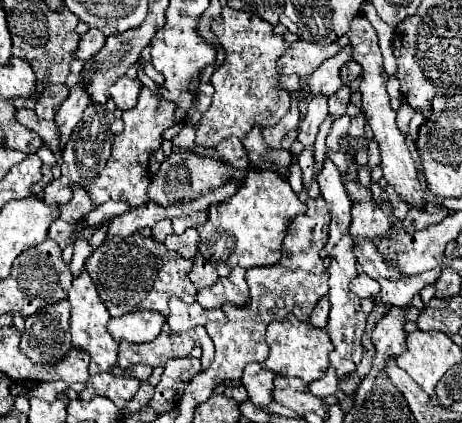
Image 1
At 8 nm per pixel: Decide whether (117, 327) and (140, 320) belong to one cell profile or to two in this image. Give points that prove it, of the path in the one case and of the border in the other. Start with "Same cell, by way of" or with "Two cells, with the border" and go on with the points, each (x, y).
Same cell, by way of (128, 329)

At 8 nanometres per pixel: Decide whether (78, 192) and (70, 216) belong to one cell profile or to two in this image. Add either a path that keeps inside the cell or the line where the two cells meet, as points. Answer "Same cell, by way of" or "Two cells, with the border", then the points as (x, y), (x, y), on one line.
Same cell, by way of (73, 205)

